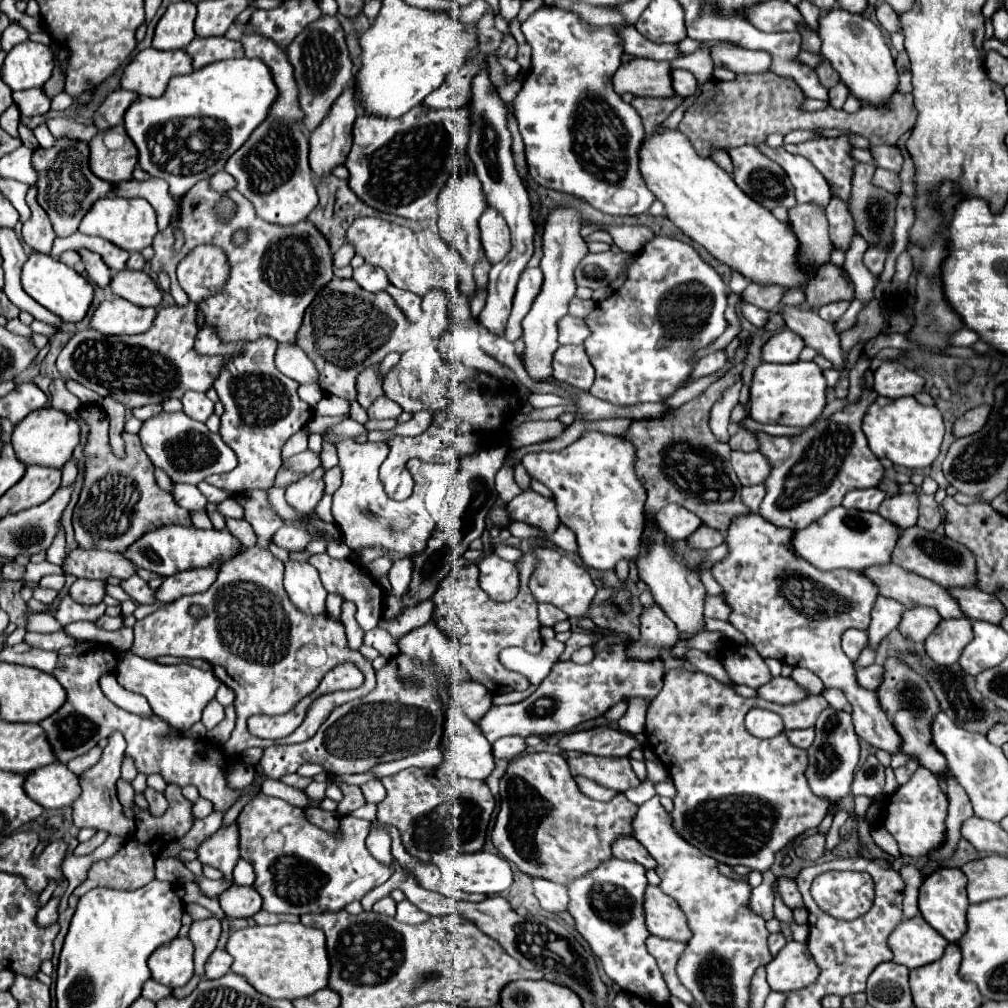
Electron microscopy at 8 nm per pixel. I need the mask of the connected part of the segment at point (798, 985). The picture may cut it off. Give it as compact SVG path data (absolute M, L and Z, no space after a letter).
M789 941L771 963L765 965L767 981L773 991L789 993L809 987L819 977L819 965L805 943Z

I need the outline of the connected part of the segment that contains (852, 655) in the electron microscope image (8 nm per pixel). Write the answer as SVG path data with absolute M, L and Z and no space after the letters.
M847 629L843 631L843 651L849 659L857 659L861 649L865 647L867 643L867 631L861 631L861 629Z

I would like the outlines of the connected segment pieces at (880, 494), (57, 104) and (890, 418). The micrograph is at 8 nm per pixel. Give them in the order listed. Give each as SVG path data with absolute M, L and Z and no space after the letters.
M879 487L861 489L861 491L851 491L851 493L845 497L843 507L859 509L859 511L877 511L885 497L887 497L885 491L881 491Z
M59 93L51 100L51 109L53 111L65 111L69 105L73 105L73 97L69 97L67 93Z
M877 397L863 417L863 433L869 441L871 451L879 459L887 457L895 465L909 469L929 467L937 459L943 441L943 431L945 427L939 409L931 405L921 405L915 397L901 397L901 399Z

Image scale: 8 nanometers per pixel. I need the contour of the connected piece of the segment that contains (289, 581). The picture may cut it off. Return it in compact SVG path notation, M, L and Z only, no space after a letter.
M309 561L285 563L285 591L289 599L305 613L325 613L325 587L317 575L317 569Z

